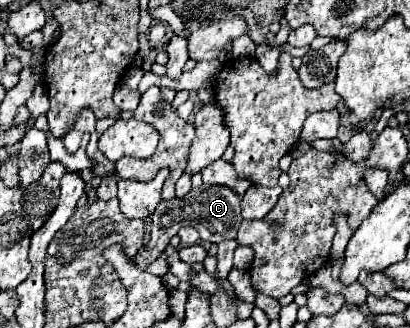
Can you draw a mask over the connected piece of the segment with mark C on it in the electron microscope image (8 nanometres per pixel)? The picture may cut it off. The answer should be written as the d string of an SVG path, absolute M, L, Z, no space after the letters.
M201 184L199 188L193 188L187 196L183 198L173 198L173 200L161 200L153 212L153 222L149 228L149 242L145 244L145 248L141 248L137 252L137 256L131 258L131 262L141 268L147 270L151 266L153 260L157 260L165 248L169 246L169 240L177 234L177 230L181 226L191 224L193 228L197 228L201 232L201 240L203 242L211 242L211 244L219 244L223 240L235 240L237 238L237 230L241 224L241 206L239 206L239 196L227 188L227 186L207 186Z

